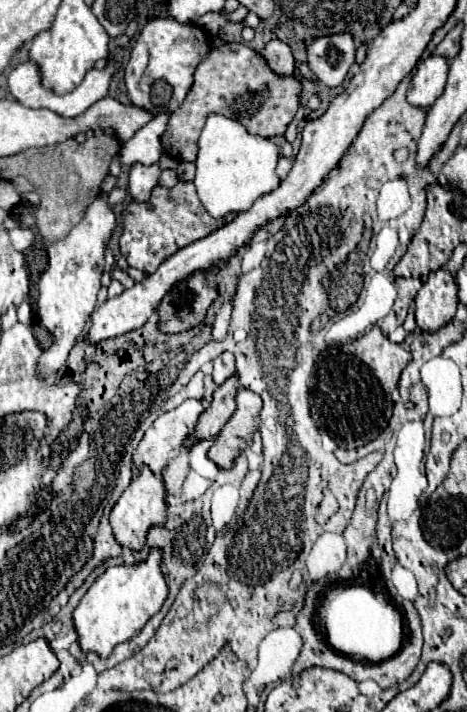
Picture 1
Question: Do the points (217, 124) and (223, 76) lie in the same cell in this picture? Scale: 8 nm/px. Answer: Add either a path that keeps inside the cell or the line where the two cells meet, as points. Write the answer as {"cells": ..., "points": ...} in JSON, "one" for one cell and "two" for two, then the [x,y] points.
{"cells":"two","points":[[195,162],[201,131],[205,126],[206,120],[215,113],[226,115],[231,119],[239,121],[251,133],[271,138]]}

